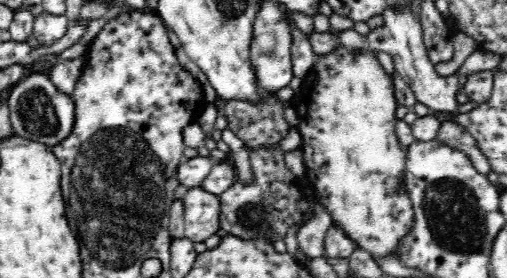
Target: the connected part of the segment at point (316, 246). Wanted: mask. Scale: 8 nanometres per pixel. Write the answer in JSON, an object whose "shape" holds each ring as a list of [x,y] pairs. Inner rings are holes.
{"shape":[[[316,211],[297,230],[298,248],[308,259],[325,256],[324,239],[331,224],[331,216],[327,211]]]}

